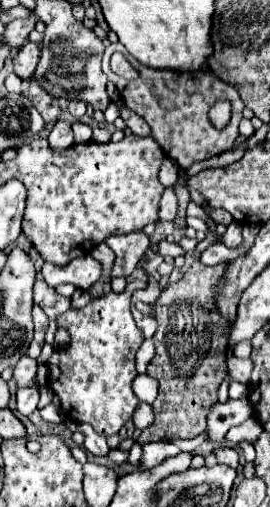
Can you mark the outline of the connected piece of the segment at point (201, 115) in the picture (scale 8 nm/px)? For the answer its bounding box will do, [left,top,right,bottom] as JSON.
[102,43,244,169]

